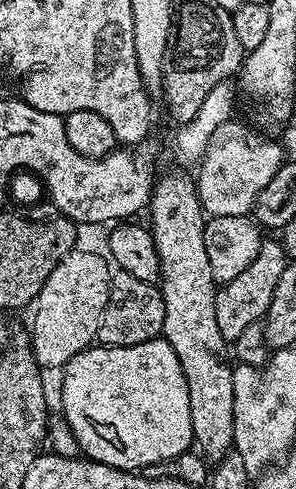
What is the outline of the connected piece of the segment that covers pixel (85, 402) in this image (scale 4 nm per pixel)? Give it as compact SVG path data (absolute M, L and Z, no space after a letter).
M156 339L154 341L146 341L145 343L137 343L136 345L126 345L125 347L117 347L116 345L106 346L102 343L96 344L90 349L83 349L77 355L73 355L73 359L62 370L61 376L63 376L62 416L67 418L69 427L73 427L73 435L77 435L77 443L80 450L90 460L97 461L102 465L108 465L114 469L147 471L150 465L159 465L162 461L167 461L167 463L174 462L175 458L180 457L182 453L188 452L192 448L195 432L193 431L189 387L185 379L185 371L177 359L177 351L173 351L173 347L166 339Z

